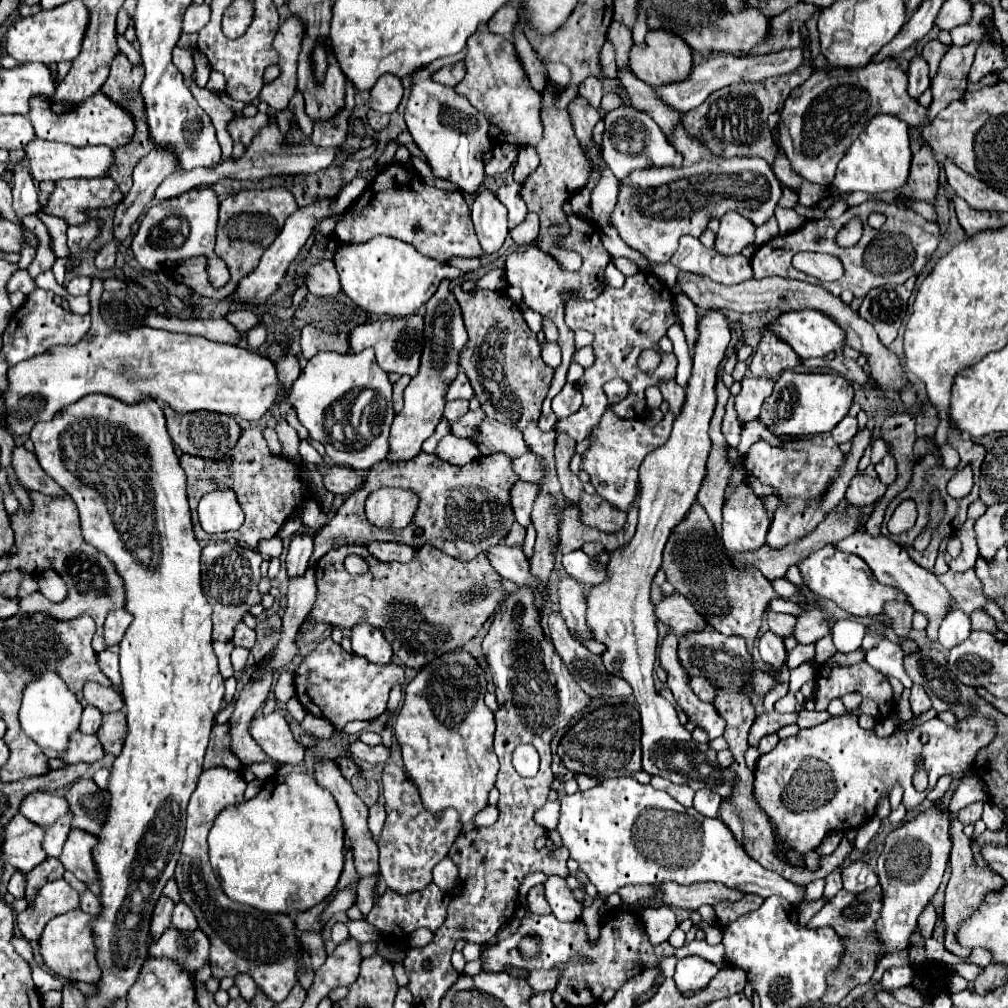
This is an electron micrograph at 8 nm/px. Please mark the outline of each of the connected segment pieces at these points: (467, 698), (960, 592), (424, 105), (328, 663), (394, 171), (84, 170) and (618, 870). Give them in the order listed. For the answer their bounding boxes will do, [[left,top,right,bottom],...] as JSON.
[[393,652,499,824],[939,568,993,616],[405,50,491,192],[295,638,405,736],[333,164,483,262],[25,140,115,182],[557,776,807,906]]

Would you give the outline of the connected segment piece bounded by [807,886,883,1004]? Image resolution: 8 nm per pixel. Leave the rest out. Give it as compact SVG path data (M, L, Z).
M875 886L875 890L867 890L861 894L851 894L847 890L839 892L833 900L829 900L821 912L817 912L807 926L831 926L839 936L845 940L845 956L841 961L841 978L827 976L827 992L821 1002L827 1004L839 1004L856 986L870 981L879 960L883 954L879 949L881 943L875 936L875 924L879 920L879 908L881 908L881 888Z

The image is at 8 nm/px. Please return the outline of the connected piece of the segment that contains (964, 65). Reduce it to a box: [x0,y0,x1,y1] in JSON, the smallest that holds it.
[927,42,977,122]

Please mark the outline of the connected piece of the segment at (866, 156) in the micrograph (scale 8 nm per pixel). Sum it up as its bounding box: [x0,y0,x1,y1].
[831,116,911,194]

